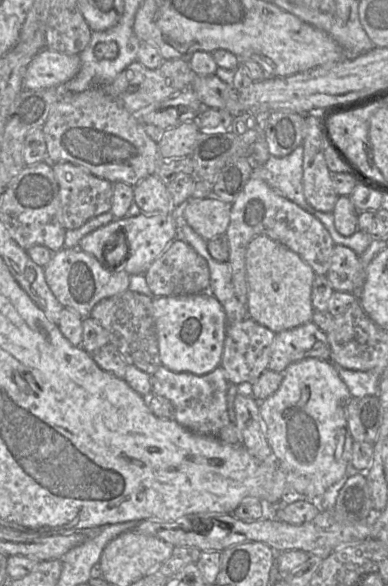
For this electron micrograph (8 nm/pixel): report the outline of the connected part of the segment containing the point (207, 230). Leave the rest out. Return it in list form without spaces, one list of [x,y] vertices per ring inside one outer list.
[[[214,195],[190,198],[180,210],[183,220],[204,240],[225,234],[230,223],[231,204]]]

